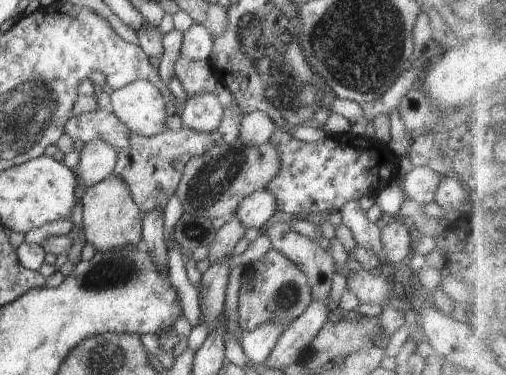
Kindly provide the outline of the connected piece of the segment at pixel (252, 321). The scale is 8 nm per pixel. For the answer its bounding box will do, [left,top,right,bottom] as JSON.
[238,248,313,331]

